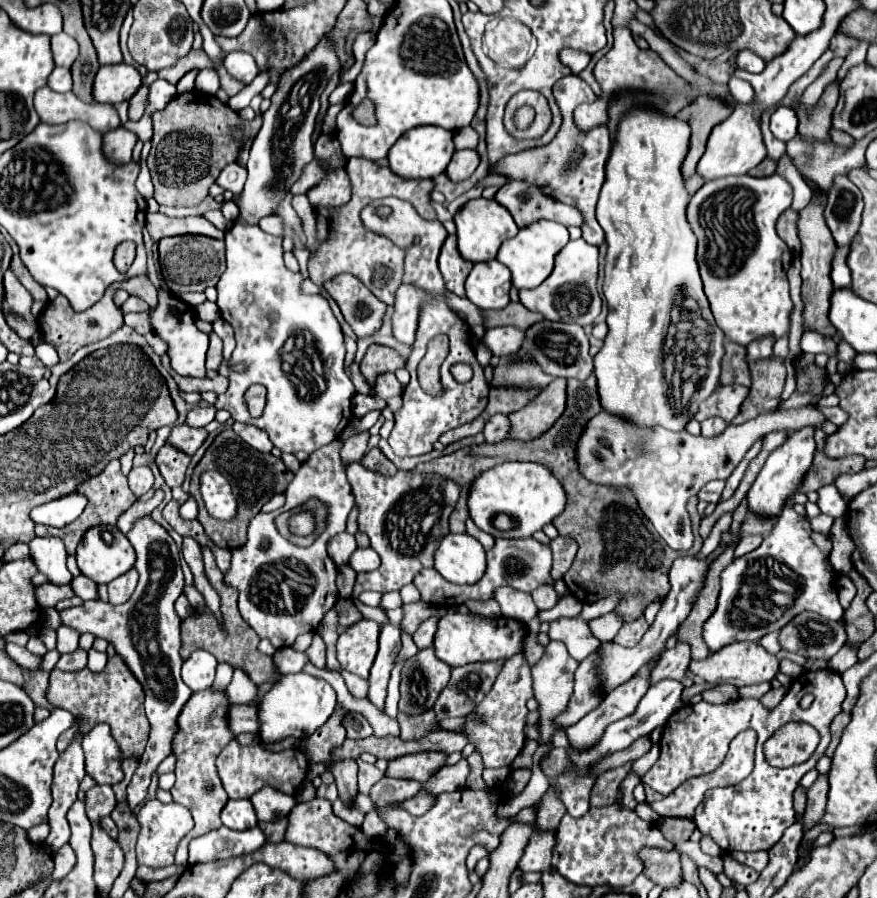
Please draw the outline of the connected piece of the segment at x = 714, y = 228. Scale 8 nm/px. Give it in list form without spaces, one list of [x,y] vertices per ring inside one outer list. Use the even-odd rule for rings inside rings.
[[[739,175],[707,181],[687,207],[687,221],[699,243],[699,273],[715,323],[727,339],[739,345],[749,345],[765,335],[779,339],[789,331],[793,303],[785,273],[791,265],[791,251],[777,235],[775,223],[791,207],[791,201],[791,185],[781,175]]]

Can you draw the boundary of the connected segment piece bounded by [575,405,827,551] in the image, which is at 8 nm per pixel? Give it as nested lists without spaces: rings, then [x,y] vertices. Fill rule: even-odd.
[[[801,405],[793,409],[777,407],[777,411],[763,413],[747,423],[729,425],[717,437],[693,437],[687,431],[675,433],[663,427],[639,429],[605,411],[589,419],[577,443],[579,473],[599,485],[631,487],[639,501],[643,515],[653,523],[655,531],[675,551],[687,551],[693,545],[691,519],[687,513],[689,497],[713,479],[727,479],[751,445],[773,431],[799,431],[803,427],[819,429],[827,417],[815,405]]]

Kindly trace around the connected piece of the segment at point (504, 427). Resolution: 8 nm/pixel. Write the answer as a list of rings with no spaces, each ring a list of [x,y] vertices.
[[[493,415],[487,421],[487,425],[483,429],[483,435],[485,435],[487,443],[499,443],[499,441],[503,441],[503,439],[509,437],[509,427],[511,425],[509,425],[507,415]]]

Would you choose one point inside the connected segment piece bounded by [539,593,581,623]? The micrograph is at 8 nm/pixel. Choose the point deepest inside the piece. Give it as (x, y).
(567, 607)

